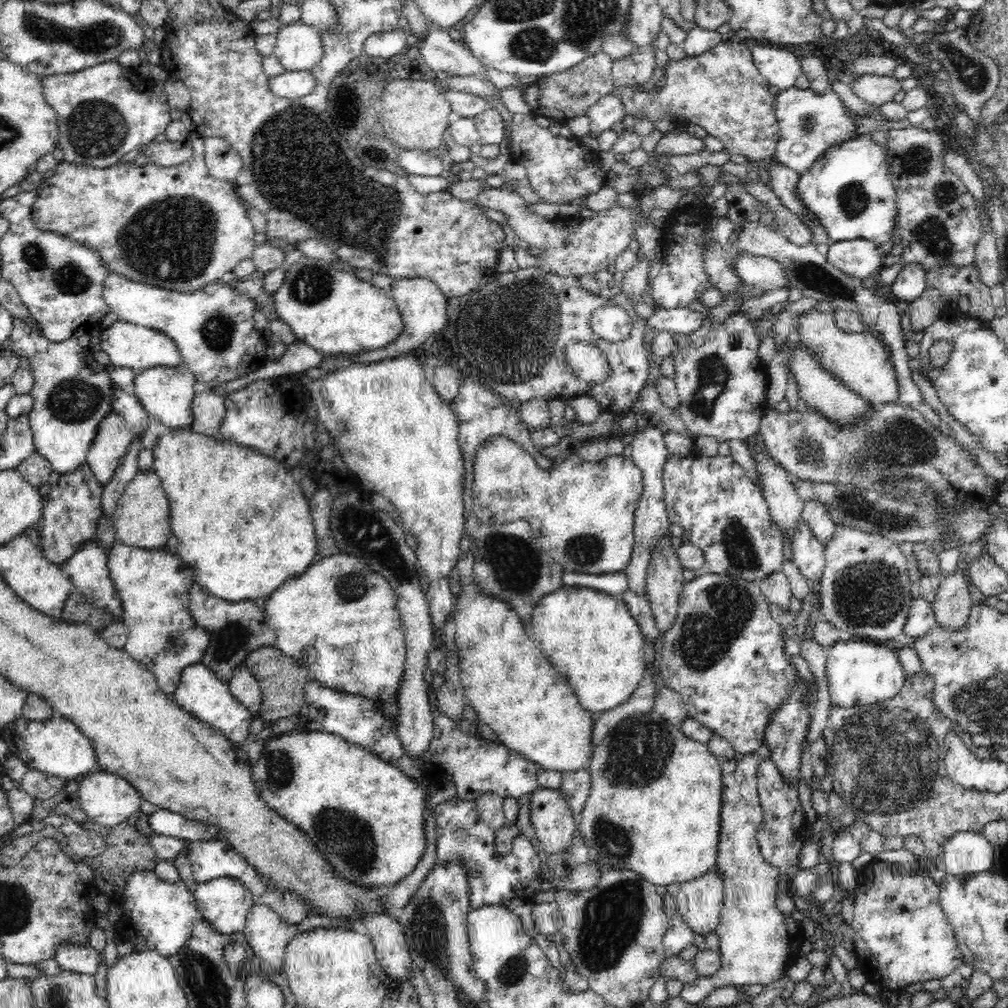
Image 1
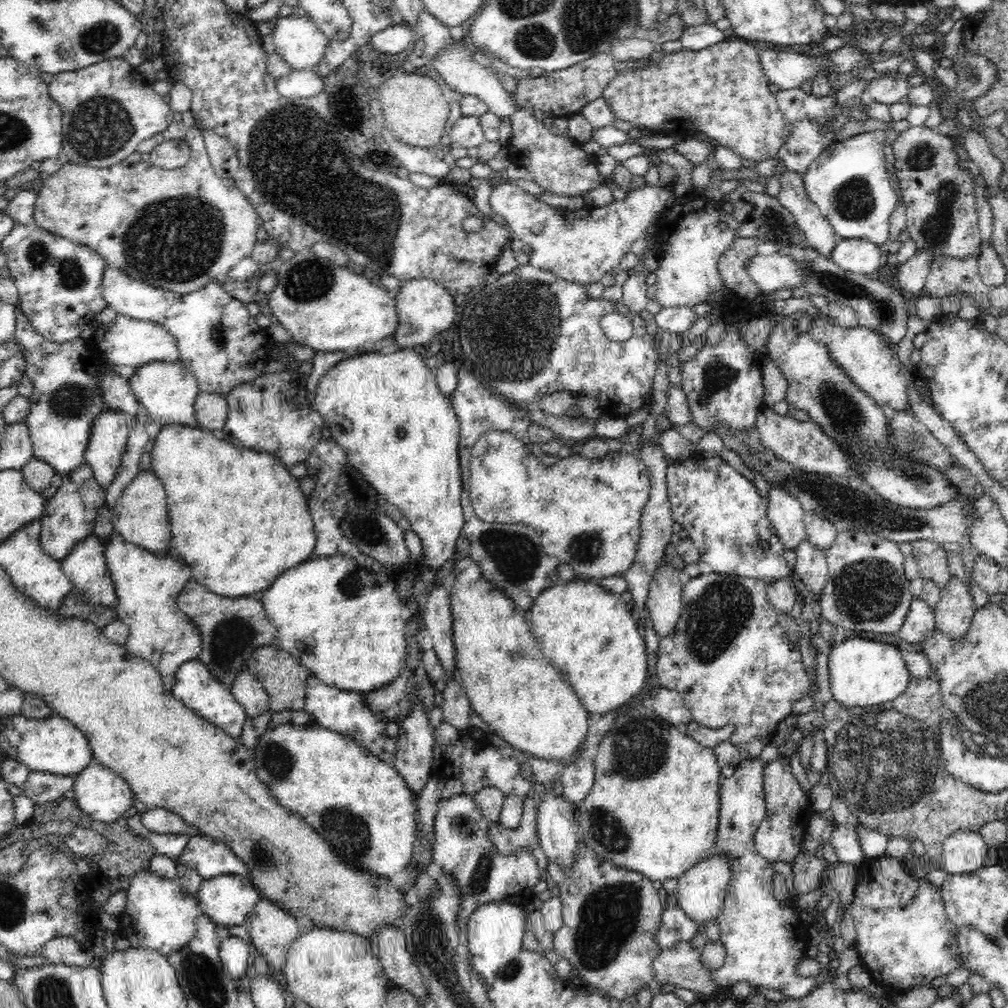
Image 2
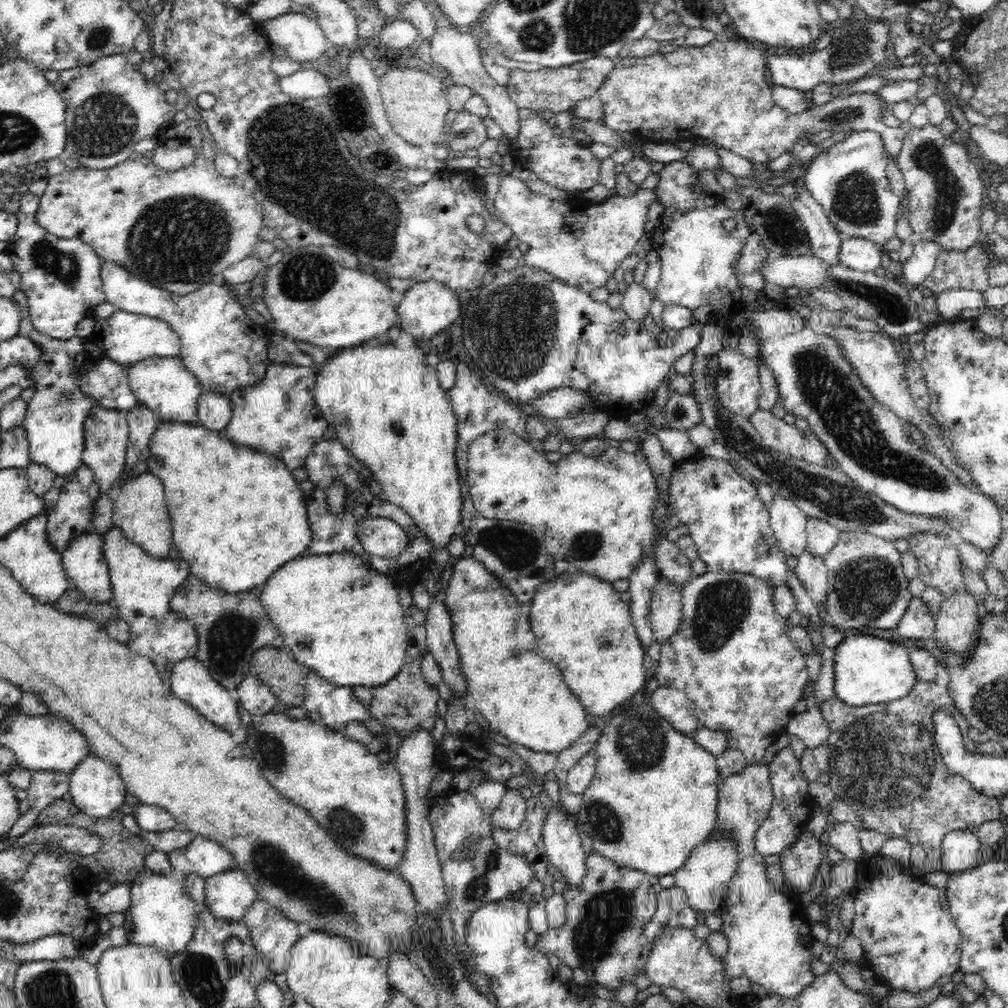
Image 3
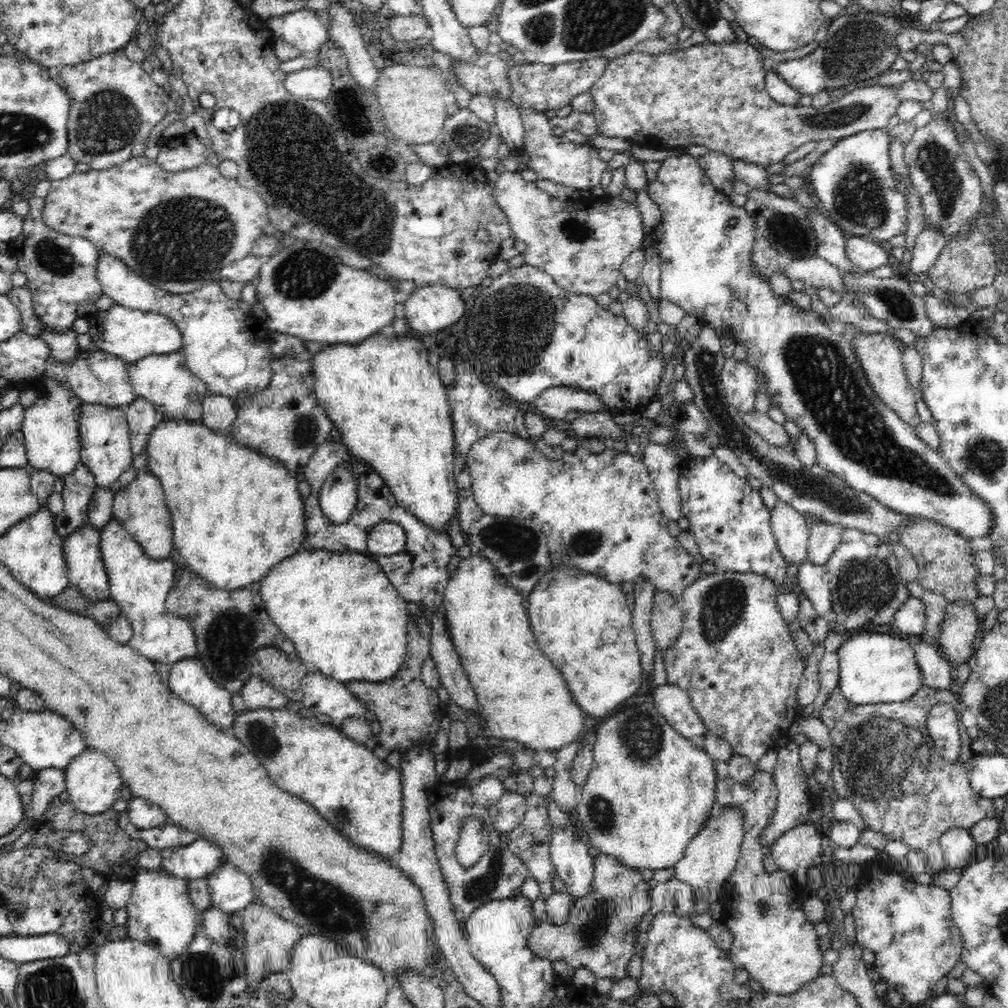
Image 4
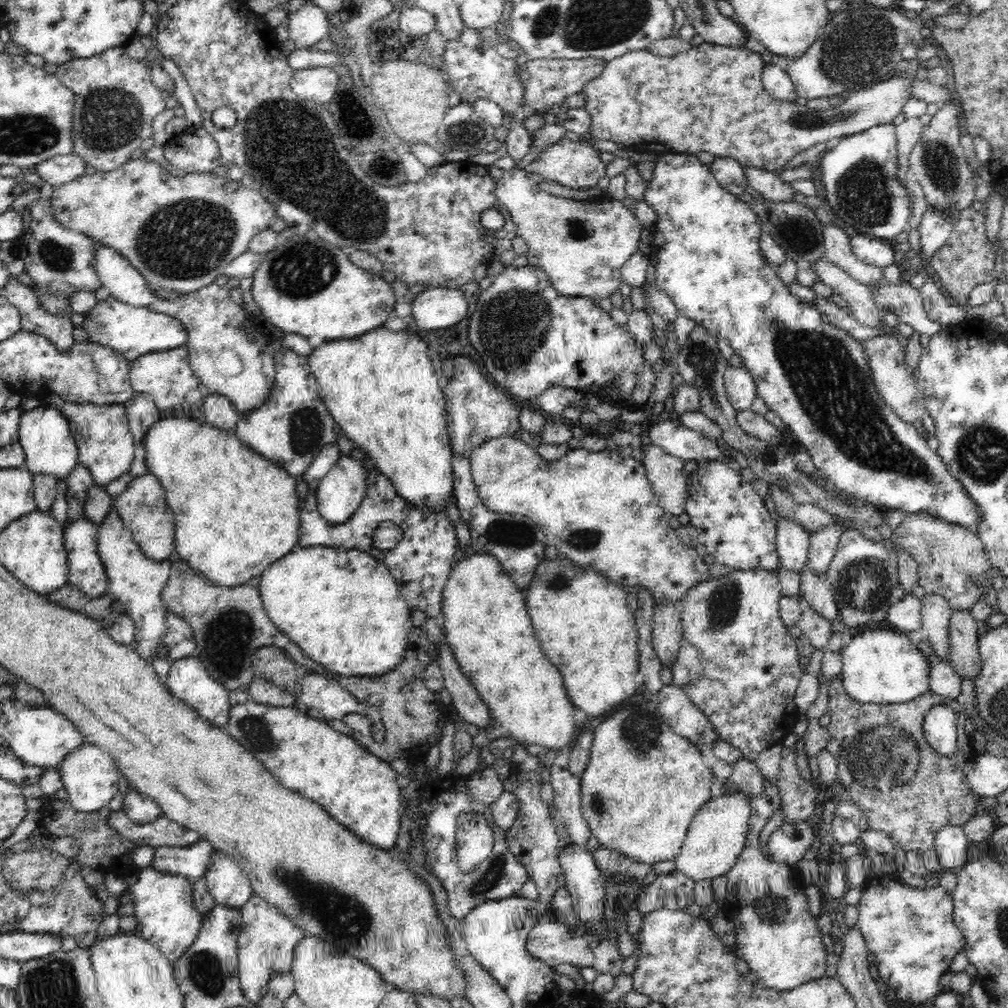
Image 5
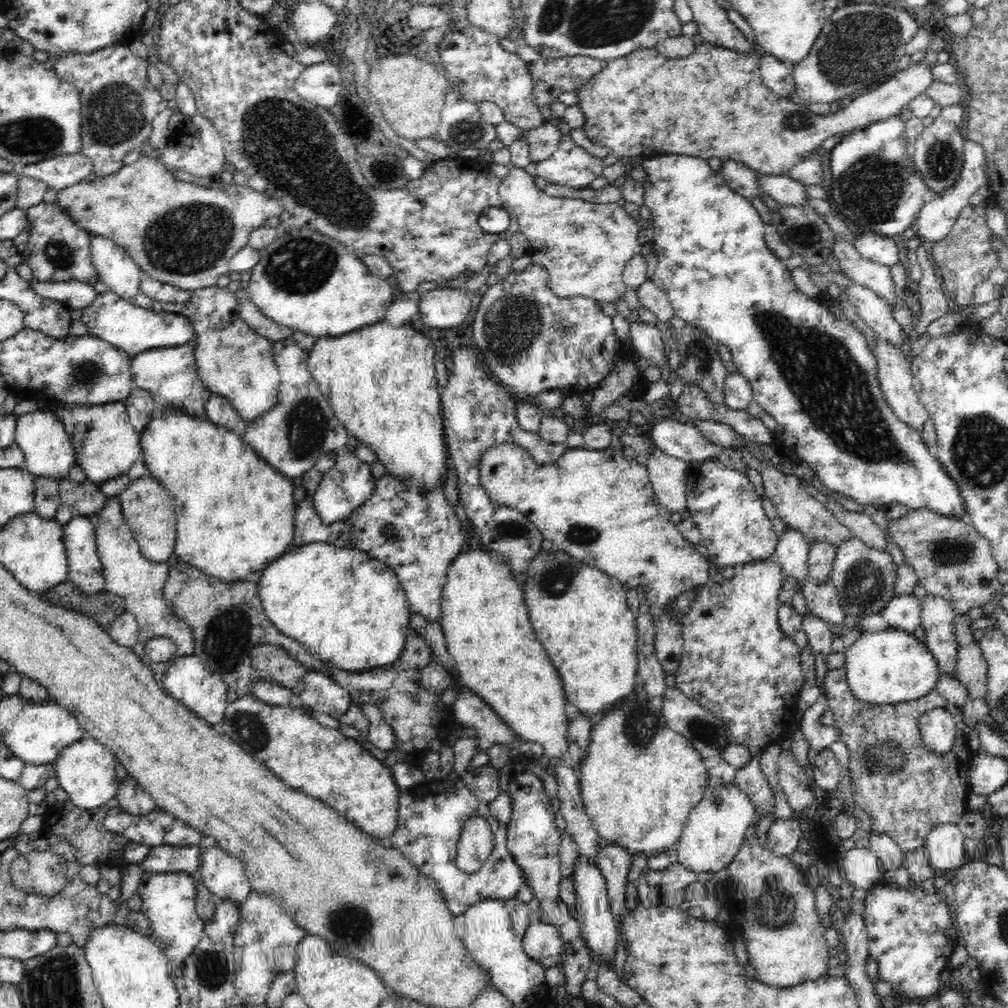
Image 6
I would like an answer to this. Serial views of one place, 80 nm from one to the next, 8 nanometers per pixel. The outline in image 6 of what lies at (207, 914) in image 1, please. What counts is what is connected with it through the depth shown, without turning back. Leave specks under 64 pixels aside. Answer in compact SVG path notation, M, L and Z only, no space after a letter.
M208 841L202 845L202 860L197 874L202 884L222 901L241 904L253 890L251 882L245 878L243 863Z

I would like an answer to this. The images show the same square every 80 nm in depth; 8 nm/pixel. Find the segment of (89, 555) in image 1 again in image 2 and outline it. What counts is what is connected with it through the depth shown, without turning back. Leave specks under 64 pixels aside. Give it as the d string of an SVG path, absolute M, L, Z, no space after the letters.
M92 534L77 542L61 565L73 587L84 593L92 604L115 608L117 596L107 569L105 544L100 537Z

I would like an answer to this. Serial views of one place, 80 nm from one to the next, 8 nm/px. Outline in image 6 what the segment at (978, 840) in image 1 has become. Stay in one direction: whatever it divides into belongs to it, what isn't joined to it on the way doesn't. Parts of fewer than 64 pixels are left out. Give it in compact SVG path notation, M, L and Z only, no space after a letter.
M957 824L940 825L928 834L919 853L924 854L929 868L951 874L965 864L964 840Z

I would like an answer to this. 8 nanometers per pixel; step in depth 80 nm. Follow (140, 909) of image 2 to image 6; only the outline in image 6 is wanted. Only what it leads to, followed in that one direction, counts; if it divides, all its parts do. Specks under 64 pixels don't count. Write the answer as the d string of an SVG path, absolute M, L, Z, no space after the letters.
M144 872L136 893L142 900L140 911L151 921L149 937L162 947L169 967L176 973L184 966L184 960L198 946L205 928L205 923L200 919L195 907L196 894L198 894L196 881L188 873Z

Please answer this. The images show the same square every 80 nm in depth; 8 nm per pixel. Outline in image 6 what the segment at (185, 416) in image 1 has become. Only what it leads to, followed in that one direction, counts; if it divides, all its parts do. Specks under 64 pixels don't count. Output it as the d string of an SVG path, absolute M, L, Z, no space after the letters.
M188 342L183 346L146 350L137 354L131 359L133 387L148 391L159 409L168 407L178 413L204 417L206 402L212 393L200 379L194 350L194 342Z

